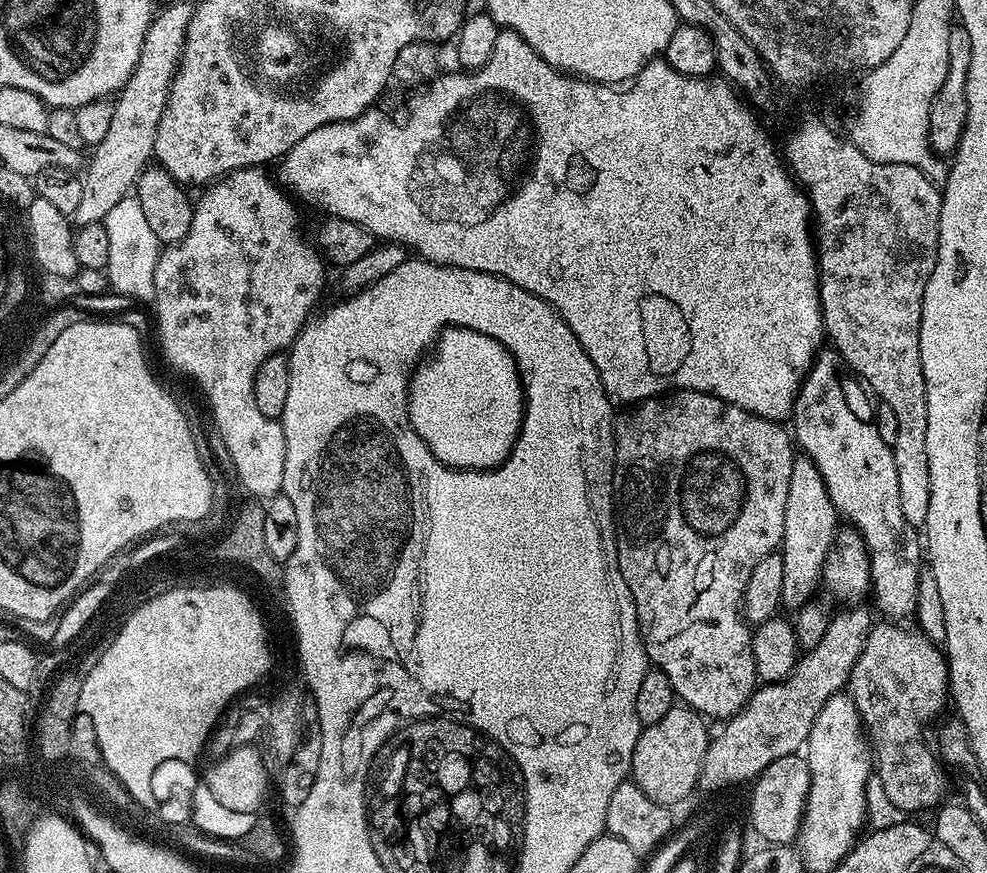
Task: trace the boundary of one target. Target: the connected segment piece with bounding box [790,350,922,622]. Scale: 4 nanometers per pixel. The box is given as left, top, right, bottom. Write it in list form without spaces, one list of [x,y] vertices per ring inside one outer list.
[[[835,351],[816,353],[792,408],[790,424],[794,429],[794,440],[799,451],[818,466],[818,474],[822,474],[822,482],[826,482],[830,502],[834,502],[837,513],[848,519],[845,521],[860,533],[868,547],[872,570],[870,592],[873,597],[876,595],[876,604],[884,615],[881,617],[904,622],[916,610],[918,578],[922,571],[922,540],[916,537],[919,536],[917,529],[908,525],[902,514],[892,446],[882,442],[882,434],[878,434],[875,423],[868,421],[867,424],[848,405],[836,364],[838,356]]]

